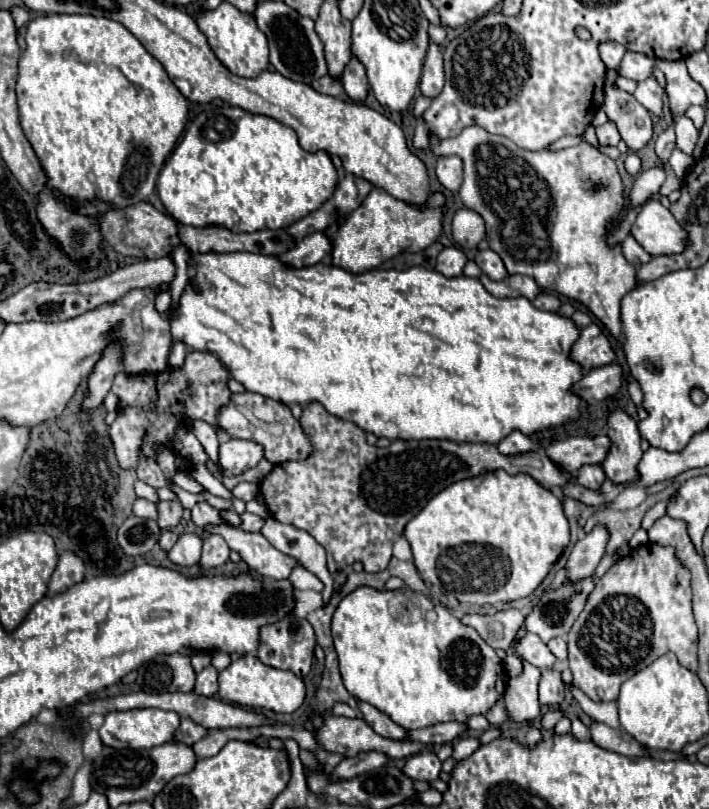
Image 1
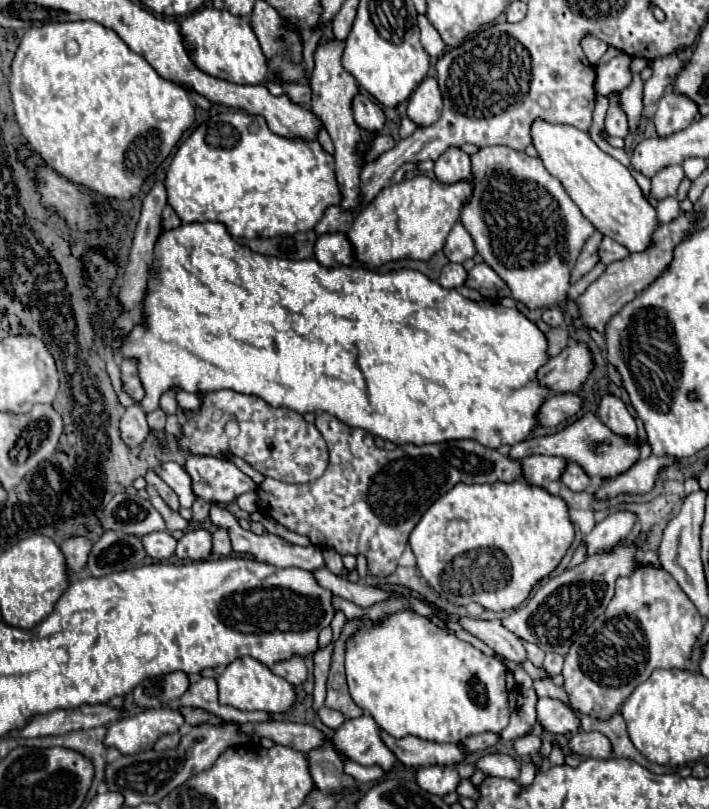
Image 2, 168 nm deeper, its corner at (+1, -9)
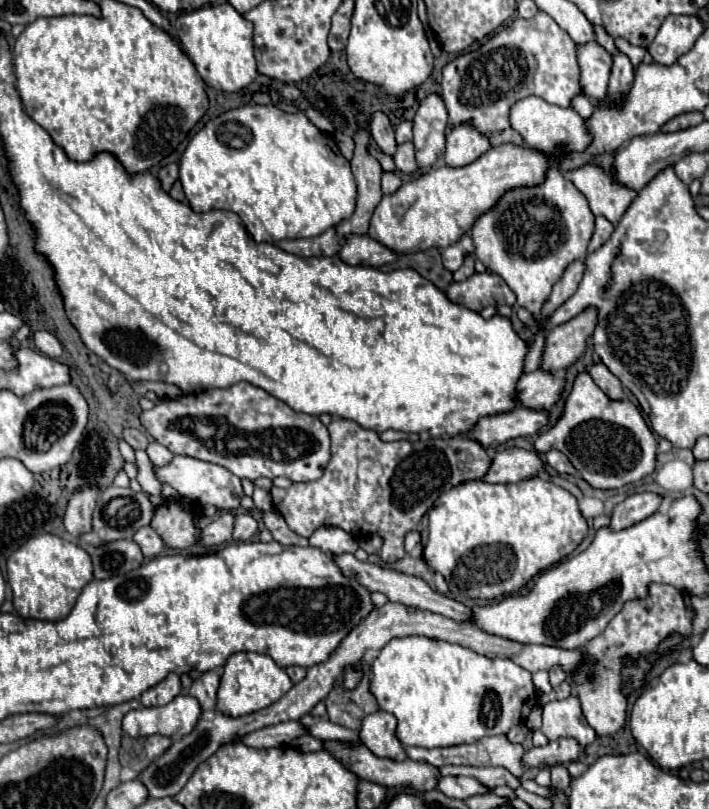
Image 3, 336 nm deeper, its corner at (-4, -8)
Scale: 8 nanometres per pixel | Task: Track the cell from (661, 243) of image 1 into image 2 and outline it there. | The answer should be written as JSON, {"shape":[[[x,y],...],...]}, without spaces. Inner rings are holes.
{"shape":[[[534,120],[530,126],[530,136],[546,170],[562,182],[568,196],[578,204],[582,214],[598,232],[610,236],[630,252],[642,252],[650,246],[652,232],[658,228],[656,210],[642,196],[642,190],[624,164],[602,152],[588,132],[568,124]]]}

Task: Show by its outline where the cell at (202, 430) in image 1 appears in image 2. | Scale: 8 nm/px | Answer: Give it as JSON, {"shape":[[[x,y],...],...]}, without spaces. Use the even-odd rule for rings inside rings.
{"shape":[[[180,390],[176,392],[176,400],[178,400],[178,406],[184,408],[184,410],[198,410],[200,408],[198,394],[190,394],[190,392]]]}

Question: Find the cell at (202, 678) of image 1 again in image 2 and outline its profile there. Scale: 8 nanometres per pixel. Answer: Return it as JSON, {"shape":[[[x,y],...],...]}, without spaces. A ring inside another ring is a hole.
{"shape":[[[200,678],[196,684],[190,684],[190,688],[182,694],[178,704],[186,708],[202,708],[222,720],[230,722],[270,722],[272,714],[268,712],[246,712],[242,714],[236,708],[222,706],[218,702],[218,690],[216,690],[216,680],[214,678]]]}

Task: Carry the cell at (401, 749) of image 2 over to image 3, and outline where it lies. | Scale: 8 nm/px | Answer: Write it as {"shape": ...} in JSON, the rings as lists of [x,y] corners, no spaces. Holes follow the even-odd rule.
{"shape":[[[505,735],[483,737],[471,745],[453,745],[453,747],[437,747],[437,749],[423,749],[423,747],[405,747],[405,753],[413,761],[427,761],[433,767],[441,765],[473,765],[473,767],[505,767],[515,777],[521,777],[521,757],[523,747],[513,745],[507,741]]]}

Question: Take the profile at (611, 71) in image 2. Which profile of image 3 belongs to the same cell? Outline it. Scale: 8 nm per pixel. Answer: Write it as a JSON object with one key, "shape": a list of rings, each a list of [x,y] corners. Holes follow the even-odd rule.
{"shape":[[[587,43],[583,47],[577,45],[577,55],[581,67],[583,93],[591,101],[603,101],[607,97],[613,57],[599,43]]]}

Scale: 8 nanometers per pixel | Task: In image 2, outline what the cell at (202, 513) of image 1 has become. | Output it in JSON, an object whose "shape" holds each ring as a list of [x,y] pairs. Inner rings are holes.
{"shape":[[[192,456],[192,458],[186,458],[184,472],[192,480],[192,492],[196,496],[196,500],[192,504],[192,512],[194,512],[194,522],[200,522],[200,524],[208,518],[212,504],[216,504],[216,502],[232,502],[240,494],[256,490],[254,480],[250,476],[246,476],[244,472],[240,472],[230,460],[210,458],[210,456]]]}

